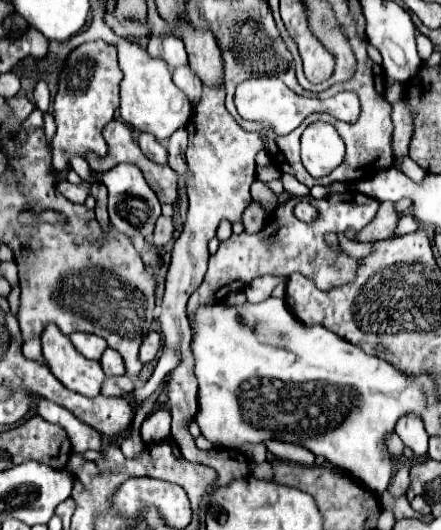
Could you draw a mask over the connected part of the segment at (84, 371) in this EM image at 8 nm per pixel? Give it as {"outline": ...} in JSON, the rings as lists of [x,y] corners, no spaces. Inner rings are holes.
{"outline":[[[52,323],[44,329],[40,339],[42,339],[42,355],[44,355],[44,359],[46,359],[48,367],[50,367],[50,371],[54,373],[54,377],[58,381],[62,381],[64,387],[68,387],[68,389],[72,389],[76,393],[82,393],[86,397],[96,397],[100,393],[100,385],[106,379],[106,375],[104,375],[98,361],[90,361],[84,355],[80,355],[76,351],[76,347],[70,343],[70,339]]]}

